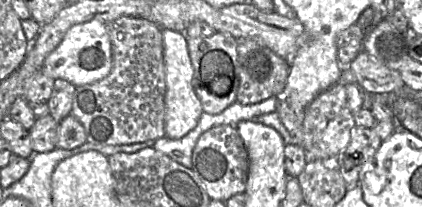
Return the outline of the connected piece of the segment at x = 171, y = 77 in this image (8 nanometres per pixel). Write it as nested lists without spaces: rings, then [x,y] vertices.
[[[172,29],[161,30],[163,35],[163,54],[166,74],[165,136],[172,139],[179,139],[196,127],[203,109],[193,88],[194,70],[185,33]]]

